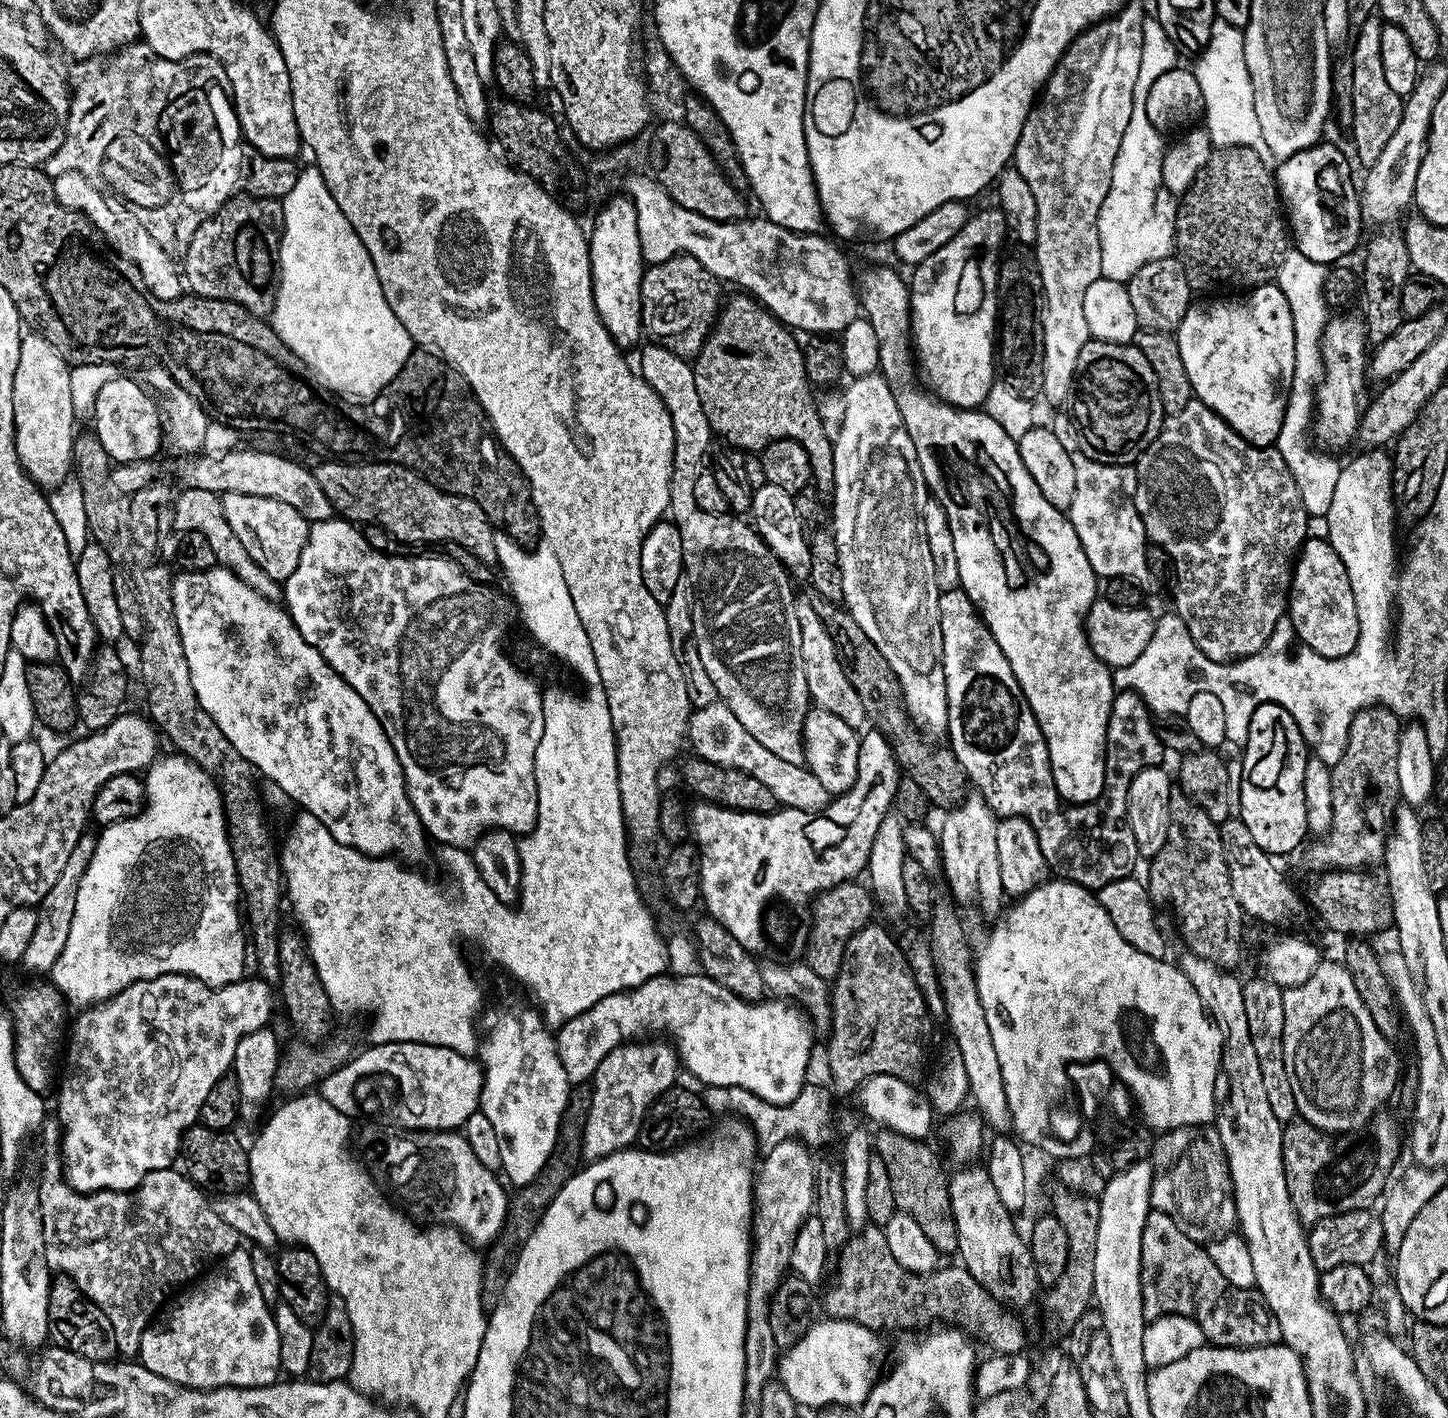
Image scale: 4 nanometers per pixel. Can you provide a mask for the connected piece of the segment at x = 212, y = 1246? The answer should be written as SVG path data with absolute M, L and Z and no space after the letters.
M52 1118L45 1119L39 1125L39 1132L40 1160L44 1163L44 1169L40 1172L41 1177L39 1176L37 1190L38 1205L41 1210L42 1238L45 1240L46 1262L53 1273L70 1277L76 1283L76 1287L104 1311L106 1318L110 1318L110 1326L114 1326L114 1338L116 1339L116 1347L119 1355L124 1358L135 1357L140 1350L142 1334L153 1323L154 1317L157 1315L157 1313L155 1314L156 1307L167 1298L170 1292L169 1289L180 1287L180 1289L183 1289L189 1282L195 1281L213 1262L229 1256L234 1249L241 1247L242 1237L236 1233L234 1226L229 1226L226 1222L222 1222L222 1218L218 1218L218 1214L212 1209L209 1199L204 1198L205 1193L197 1185L193 1184L184 1175L183 1171L177 1170L175 1167L163 1168L157 1172L151 1172L139 1186L133 1188L130 1192L75 1192L62 1175L62 1161L60 1159L61 1130L59 1123Z

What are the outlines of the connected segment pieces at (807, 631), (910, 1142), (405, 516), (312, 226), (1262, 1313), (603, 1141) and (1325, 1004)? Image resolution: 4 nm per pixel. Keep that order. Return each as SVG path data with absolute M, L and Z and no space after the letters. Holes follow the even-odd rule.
M807 598L797 599L796 613L798 614L798 626L800 627L800 653L802 654L802 666L806 674L806 686L811 703L818 708L830 710L830 714L838 714L842 722L846 722L851 728L859 729L860 723L865 723L865 714L862 701L857 690L850 684L843 662L836 651L835 643L827 633L826 626L818 618L818 614Z
M887 1126L879 1130L874 1136L874 1152L884 1164L890 1196L896 1204L894 1206L916 1220L941 1255L953 1255L957 1248L957 1227L950 1206L947 1171L944 1172L939 1158L924 1144L923 1139L903 1135Z
M324 458L320 465L315 465L316 481L322 486L322 494L330 498L333 509L343 519L351 520L357 525L381 524L388 528L392 536L397 536L404 544L439 544L445 541L465 547L466 550L476 555L482 562L495 565L496 551L494 550L494 534L497 529L486 518L482 506L465 496L450 496L440 492L434 485L418 482L416 473L409 468L392 467L379 462L345 462L340 458Z
M301 167L294 188L284 196L282 203L284 230L280 233L278 283L270 315L272 328L282 342L310 366L315 379L321 380L330 391L352 400L375 401L403 373L404 364L414 351L410 334L406 326L398 322L394 310L390 310L374 262L368 264L370 254L366 246L362 246L362 238L358 238L354 226L346 222L346 214L338 210L338 202L334 202L319 168ZM296 288L308 288L308 296L316 296L316 308L296 308Z
M1155 1210L1149 1211L1146 1218L1146 1226L1142 1226L1142 1266L1140 1267L1140 1285L1142 1286L1142 1310L1144 1311L1145 1321L1156 1320L1160 1316L1191 1316L1196 1319L1198 1326L1202 1326L1204 1331L1205 1341L1211 1342L1213 1345L1222 1348L1265 1348L1268 1344L1281 1343L1282 1337L1280 1335L1280 1323L1274 1313L1268 1308L1268 1303L1264 1297L1260 1295L1259 1291L1252 1288L1239 1288L1231 1285L1226 1280L1225 1275L1210 1258L1207 1247L1201 1241L1191 1240L1186 1238L1186 1234L1182 1234L1182 1230L1178 1230L1178 1226L1165 1212L1158 1212Z
M644 1038L610 1050L610 1054L598 1062L590 1081L592 1097L584 1131L583 1159L600 1160L633 1147L640 1135L644 1115L665 1090L677 1083L679 1072L682 1072L680 1058L675 1047L664 1038Z
M1325 959L1318 966L1318 970L1314 970L1314 974L1310 974L1310 978L1306 978L1306 982L1302 982L1302 986L1284 989L1284 1061L1286 1062L1290 1090L1294 1090L1294 1102L1299 1119L1310 1122L1316 1128L1321 1128L1329 1134L1359 1132L1377 1112L1385 1107L1384 1103L1391 1096L1393 1099L1394 1093L1401 1083L1402 1063L1400 1064L1400 1056L1392 1047L1394 1047L1393 1041L1386 1039L1378 1030L1378 1026L1374 1026L1374 1018L1370 1018L1370 1010L1366 1010L1366 1002L1362 1002L1362 998L1358 998L1358 990L1354 990L1354 982L1348 971L1345 970L1343 963L1336 961L1335 964L1334 961Z

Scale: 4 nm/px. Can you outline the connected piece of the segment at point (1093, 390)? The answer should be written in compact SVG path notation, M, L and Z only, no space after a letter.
M1090 338L1084 343L1082 354L1078 354L1071 404L1077 425L1092 431L1083 433L1082 450L1103 464L1135 465L1166 421L1154 370L1131 342L1115 344Z

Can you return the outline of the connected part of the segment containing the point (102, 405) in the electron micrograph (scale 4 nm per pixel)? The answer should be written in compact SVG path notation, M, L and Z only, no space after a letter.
M123 374L99 390L94 419L94 433L110 460L117 465L153 459L155 452L162 448L161 409L151 400L149 389L143 383L135 384L128 378Z

